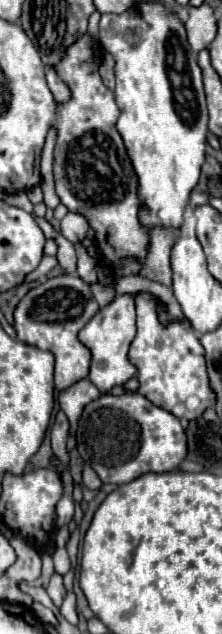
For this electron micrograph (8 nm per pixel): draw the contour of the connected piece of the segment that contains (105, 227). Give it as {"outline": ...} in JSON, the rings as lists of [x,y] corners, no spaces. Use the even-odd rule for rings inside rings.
{"outline":[[[84,33],[68,51],[64,59],[52,67],[58,77],[68,85],[70,99],[60,103],[52,129],[56,129],[54,147],[54,181],[60,201],[88,219],[96,231],[96,245],[104,257],[104,263],[118,263],[128,255],[142,257],[148,245],[148,229],[138,223],[140,201],[136,197],[136,175],[126,155],[120,133],[116,131],[116,119],[120,109],[116,107],[114,93],[104,85],[94,55],[96,41],[90,33]]]}

